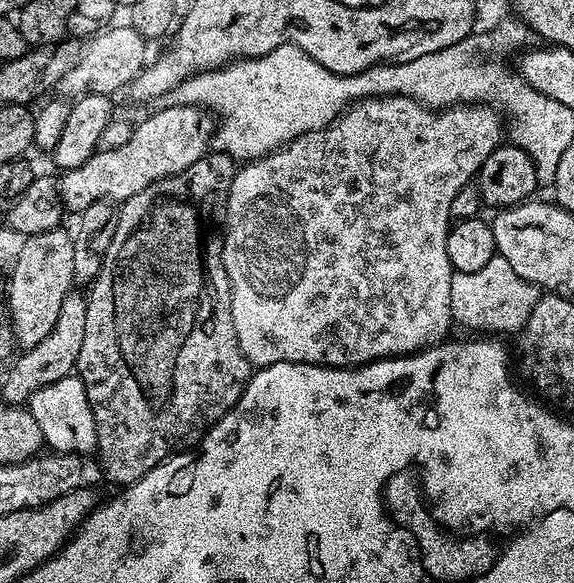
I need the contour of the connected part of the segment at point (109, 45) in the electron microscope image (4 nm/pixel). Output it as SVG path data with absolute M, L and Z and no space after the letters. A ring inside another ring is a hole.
M128 26L113 27L106 27L96 33L82 47L75 66L71 66L71 70L67 70L67 74L63 74L59 85L62 97L76 98L85 95L86 92L112 97L113 92L119 91L120 88L121 91L128 89L130 82L140 74L142 68L146 67L145 47L147 47L147 41L145 37L140 36L134 28Z

